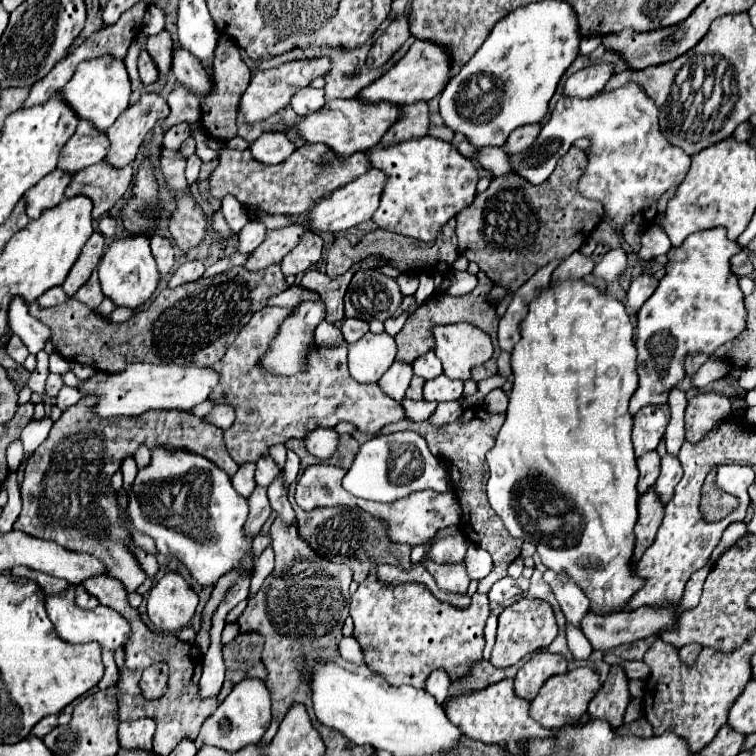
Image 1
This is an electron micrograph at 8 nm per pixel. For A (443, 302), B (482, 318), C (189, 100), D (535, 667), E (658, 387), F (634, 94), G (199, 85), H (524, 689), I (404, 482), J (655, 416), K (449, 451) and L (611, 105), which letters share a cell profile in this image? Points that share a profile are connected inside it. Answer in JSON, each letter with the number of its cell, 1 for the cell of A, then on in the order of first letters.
{"A":1,"B":1,"C":2,"D":3,"E":4,"F":5,"G":6,"H":3,"I":7,"J":8,"K":9,"L":5}

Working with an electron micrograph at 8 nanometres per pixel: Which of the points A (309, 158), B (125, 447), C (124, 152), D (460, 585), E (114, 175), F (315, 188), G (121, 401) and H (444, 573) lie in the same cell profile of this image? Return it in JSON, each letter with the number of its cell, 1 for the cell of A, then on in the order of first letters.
{"A":1,"B":2,"C":3,"D":4,"E":5,"F":1,"G":6,"H":4}

